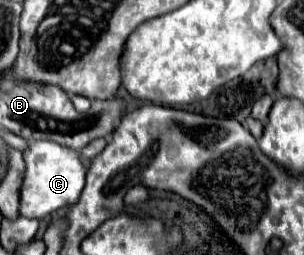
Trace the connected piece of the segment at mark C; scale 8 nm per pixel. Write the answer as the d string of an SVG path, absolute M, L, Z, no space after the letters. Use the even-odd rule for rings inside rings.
M34 140L24 150L24 180L20 188L20 204L18 214L26 218L44 218L58 208L72 206L78 202L80 192L84 188L86 168L80 160L80 154L72 148L58 146L56 142L48 140Z

